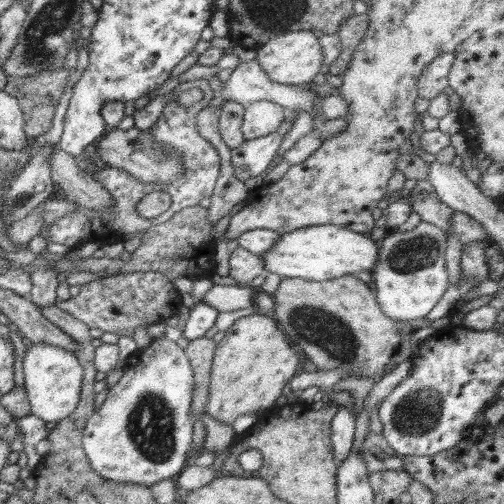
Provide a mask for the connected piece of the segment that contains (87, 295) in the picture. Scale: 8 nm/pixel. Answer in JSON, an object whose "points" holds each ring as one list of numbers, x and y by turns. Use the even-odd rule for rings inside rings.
{"points":[[128,272,86,282,80,293,69,300,56,298,57,308,64,310,74,319,84,322,88,328,100,328,121,336,134,336,136,328,147,324,164,322,167,318,178,316,183,307,182,295,171,280,161,272]]}

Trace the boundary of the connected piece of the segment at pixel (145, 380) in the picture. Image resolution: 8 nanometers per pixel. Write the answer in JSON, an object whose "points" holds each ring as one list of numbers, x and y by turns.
{"points":[[160,336,156,339,152,339,150,346,146,349,135,349,135,351,126,359,123,376,120,378,116,384,111,388,108,388,108,394,105,401,99,407,90,418,88,418,82,432,82,449,84,453,87,454,88,461,90,461,90,466,94,471,96,471,100,476,112,480,114,482,122,483,132,483,132,484,142,484,144,486,150,486,150,484,156,484,160,480,175,478,180,474,181,470,188,464,191,460,189,456,189,449,192,445,193,430,195,417,192,415,192,399,194,390,194,373,185,354,185,350,182,350,178,344,166,336]]}

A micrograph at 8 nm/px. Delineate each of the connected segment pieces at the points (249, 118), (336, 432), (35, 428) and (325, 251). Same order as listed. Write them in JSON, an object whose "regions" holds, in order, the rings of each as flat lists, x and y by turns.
{"regions":[[[268,100,245,105,242,133,245,140,266,136,278,130,278,124,288,115,282,105]],[[338,406,336,416,331,422,332,451,338,466,350,458,355,431,355,420,352,410,346,406]],[[28,414,23,417,14,417,18,424,18,432,22,434,22,444,24,445,23,456,28,459,27,467,31,472,43,460,36,452,36,444,40,440,47,438,49,431,46,429,46,423,41,418]],[[336,225,309,226,282,236,274,230,248,230,237,240,240,248,262,257,265,273,271,271,282,278,318,282,340,278,346,274,355,275,363,270,371,271,376,266,381,250,378,242,374,242,368,234,356,233]]]}

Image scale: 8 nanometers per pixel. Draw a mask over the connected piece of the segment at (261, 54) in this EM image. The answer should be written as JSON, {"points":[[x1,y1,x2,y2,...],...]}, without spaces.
{"points":[[307,30,272,36,256,48,255,59,272,82,288,85,304,85,313,82,324,63,324,54,319,39]]}

